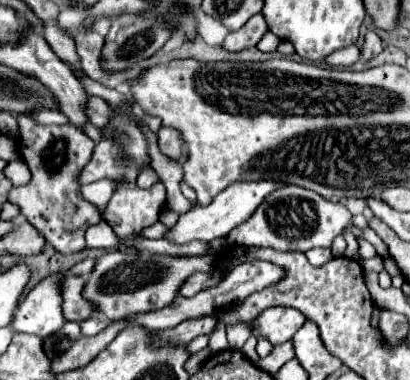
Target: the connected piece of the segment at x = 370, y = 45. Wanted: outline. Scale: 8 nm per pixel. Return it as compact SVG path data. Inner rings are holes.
M368 32L366 34L366 42L362 46L362 60L372 60L374 56L378 56L384 50L384 42L380 40L380 36L376 32Z

